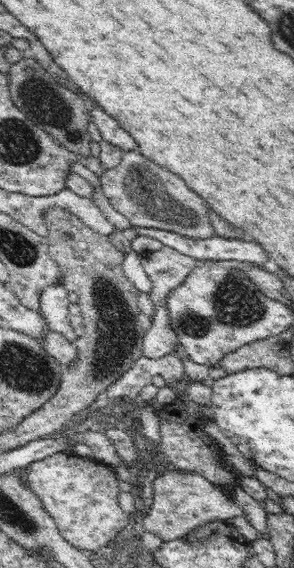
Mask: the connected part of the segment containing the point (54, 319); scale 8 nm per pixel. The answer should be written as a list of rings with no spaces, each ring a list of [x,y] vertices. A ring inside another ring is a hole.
[[[60,283],[46,286],[40,296],[40,313],[48,330],[58,332],[75,342],[78,331],[69,320],[69,291]]]

